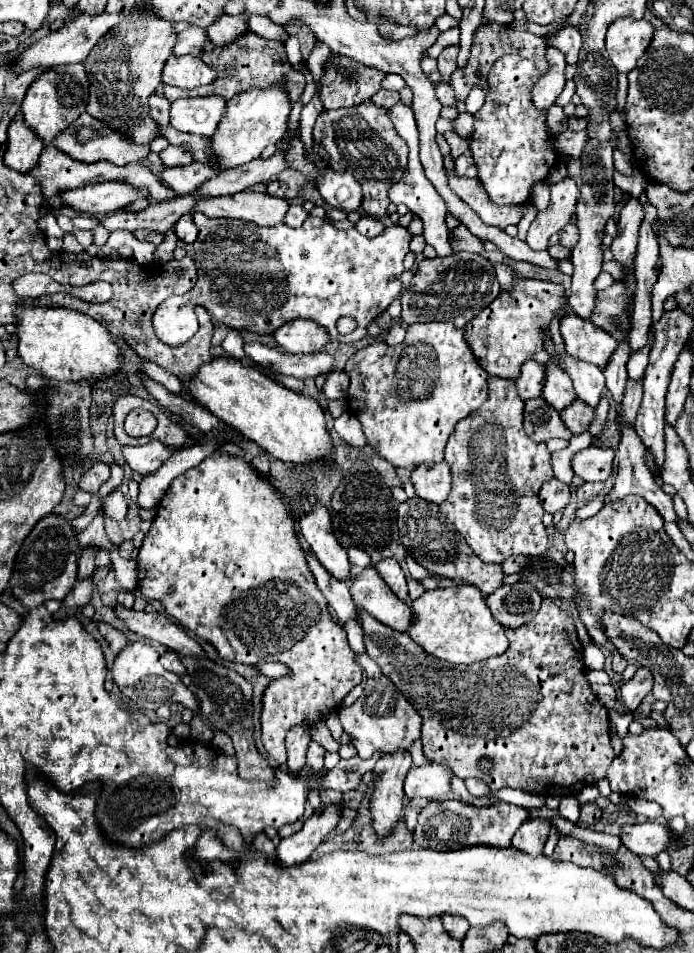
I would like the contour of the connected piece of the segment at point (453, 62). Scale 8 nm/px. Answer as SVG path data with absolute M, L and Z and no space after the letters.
M447 47L447 49L437 57L439 73L441 73L441 83L443 83L443 81L449 81L451 73L457 69L457 53L459 53L457 47Z

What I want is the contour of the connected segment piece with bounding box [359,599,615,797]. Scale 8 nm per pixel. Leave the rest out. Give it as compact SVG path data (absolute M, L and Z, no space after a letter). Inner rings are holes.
M543 599L543 605L533 621L517 629L505 627L505 635L509 639L509 649L505 655L465 667L433 659L409 637L409 633L393 631L391 627L385 627L377 619L369 617L365 611L359 611L359 619L365 631L367 655L379 663L381 671L397 685L409 703L413 703L415 711L419 711L423 719L421 741L425 759L429 763L443 763L461 779L481 779L493 791L509 787L541 797L577 795L583 787L605 779L605 771L615 759L609 715L607 709L597 703L597 699L593 701L587 697L589 693L583 687L591 685L583 671L583 649L579 649L583 645L577 639L573 619L551 599ZM481 757L489 757L493 761L491 775L483 775L477 769L477 761Z

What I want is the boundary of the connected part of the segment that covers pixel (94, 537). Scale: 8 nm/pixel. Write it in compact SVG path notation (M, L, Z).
M99 511L99 515L91 521L91 525L79 533L79 545L81 549L87 547L89 543L97 545L99 549L107 549L107 547L113 547L113 543L109 541L109 537L105 535L105 527L103 527L103 513Z

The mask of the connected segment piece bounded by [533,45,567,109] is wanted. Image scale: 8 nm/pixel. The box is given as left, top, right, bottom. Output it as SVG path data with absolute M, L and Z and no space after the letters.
M547 47L547 61L549 61L549 73L545 73L537 87L533 89L533 101L539 109L547 109L555 103L559 93L565 87L565 57L557 51L557 47Z

